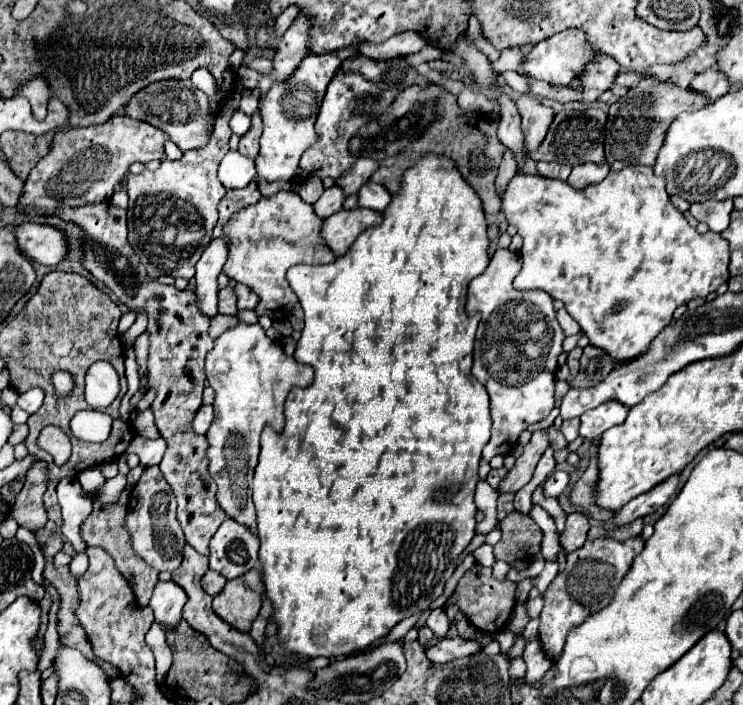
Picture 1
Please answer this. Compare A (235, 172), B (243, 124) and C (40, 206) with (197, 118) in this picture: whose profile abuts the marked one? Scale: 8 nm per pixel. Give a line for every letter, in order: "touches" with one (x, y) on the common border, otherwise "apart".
A: apart
B: apart
C: touches (146, 122)

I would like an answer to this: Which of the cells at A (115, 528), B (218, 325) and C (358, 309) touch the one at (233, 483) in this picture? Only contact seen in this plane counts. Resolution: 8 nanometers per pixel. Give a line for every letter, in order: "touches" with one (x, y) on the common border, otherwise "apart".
A: apart
B: touches (225, 330)
C: touches (253, 474)

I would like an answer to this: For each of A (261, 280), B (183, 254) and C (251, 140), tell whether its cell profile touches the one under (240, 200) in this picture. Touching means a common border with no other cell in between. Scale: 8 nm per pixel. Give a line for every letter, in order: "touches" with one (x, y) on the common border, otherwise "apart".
A: touches (234, 214)
B: touches (217, 214)
C: apart

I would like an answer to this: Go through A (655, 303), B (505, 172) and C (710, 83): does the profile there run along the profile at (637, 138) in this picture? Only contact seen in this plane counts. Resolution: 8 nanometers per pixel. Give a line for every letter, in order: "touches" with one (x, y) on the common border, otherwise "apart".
A: touches (630, 165)
B: apart
C: touches (699, 93)

